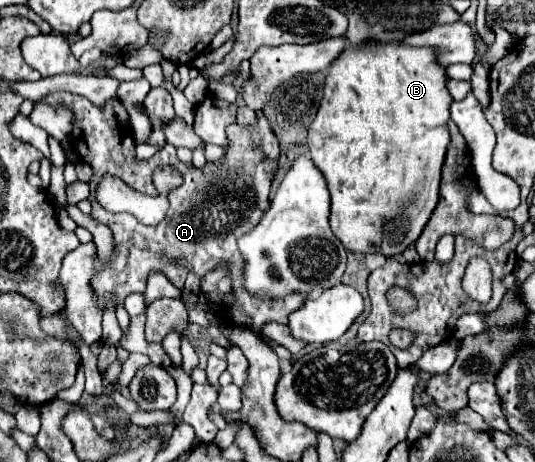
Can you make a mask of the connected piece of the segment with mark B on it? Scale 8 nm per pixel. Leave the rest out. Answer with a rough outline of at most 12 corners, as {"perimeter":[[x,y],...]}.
{"perimeter":[[346,48],[308,130],[350,252],[438,204],[452,96],[432,48]]}

